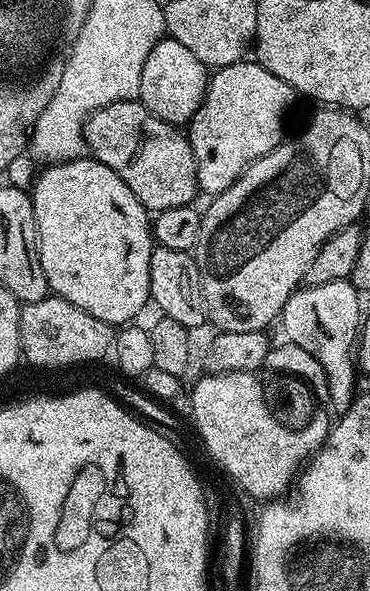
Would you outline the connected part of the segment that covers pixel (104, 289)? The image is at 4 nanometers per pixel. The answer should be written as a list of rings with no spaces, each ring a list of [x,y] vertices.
[[[79,158],[64,163],[49,163],[37,175],[30,195],[40,261],[49,289],[107,324],[124,326],[135,321],[132,319],[150,300],[150,254],[154,247],[154,228],[148,209],[138,202],[134,190],[130,190],[130,186],[126,186],[126,182],[122,182],[110,166],[91,158]]]

